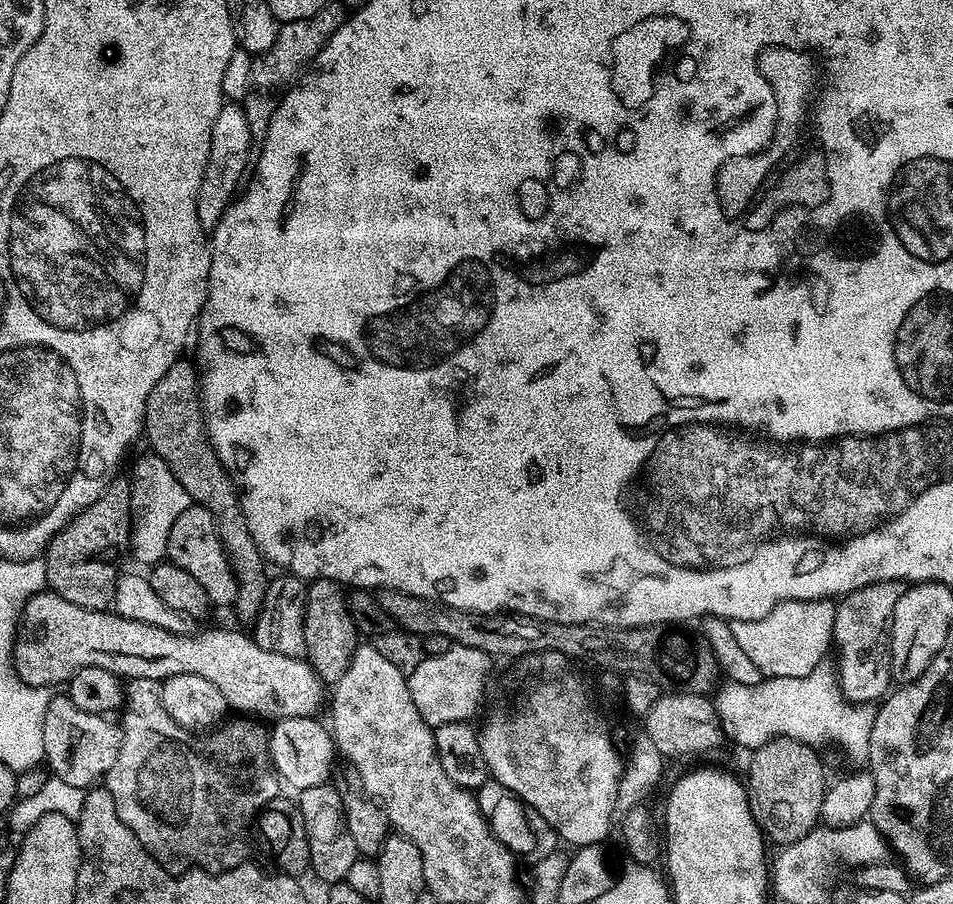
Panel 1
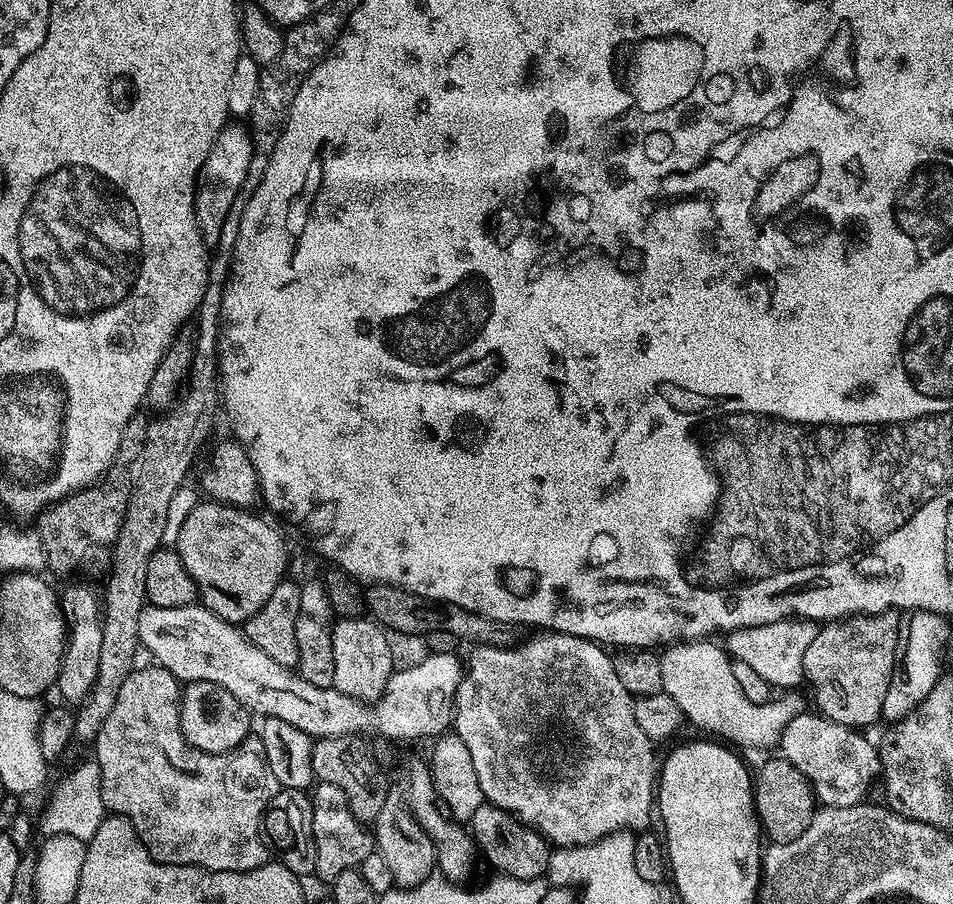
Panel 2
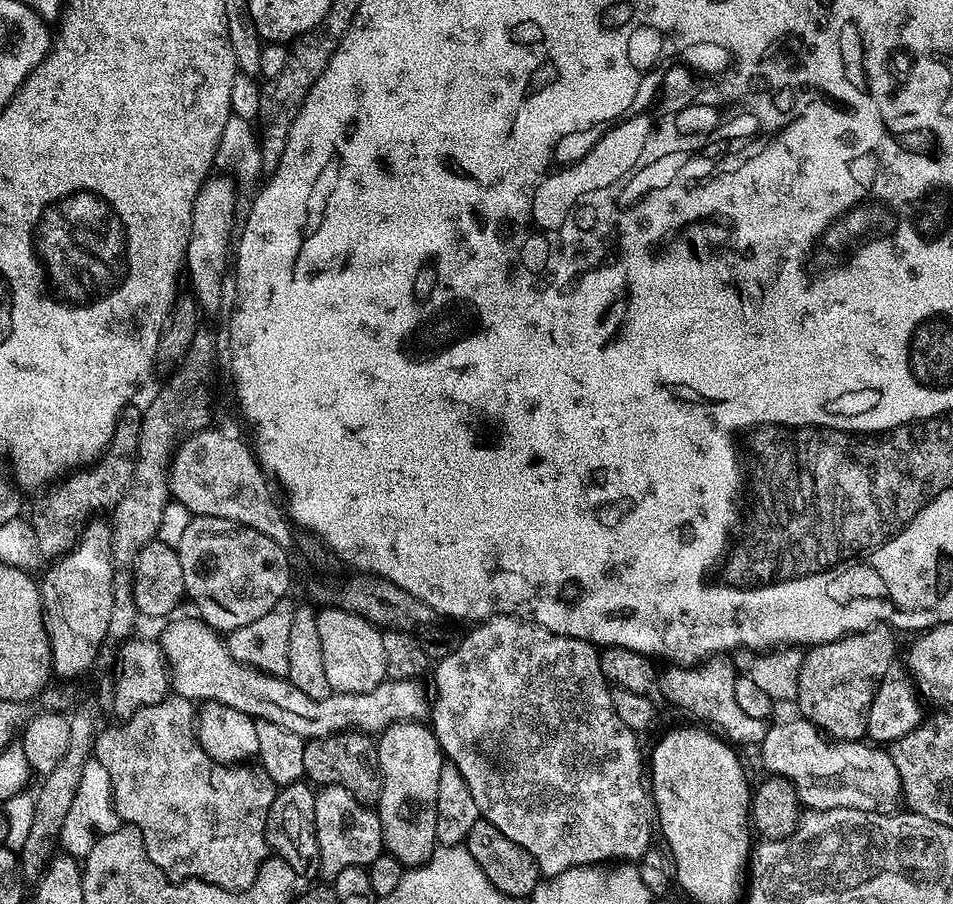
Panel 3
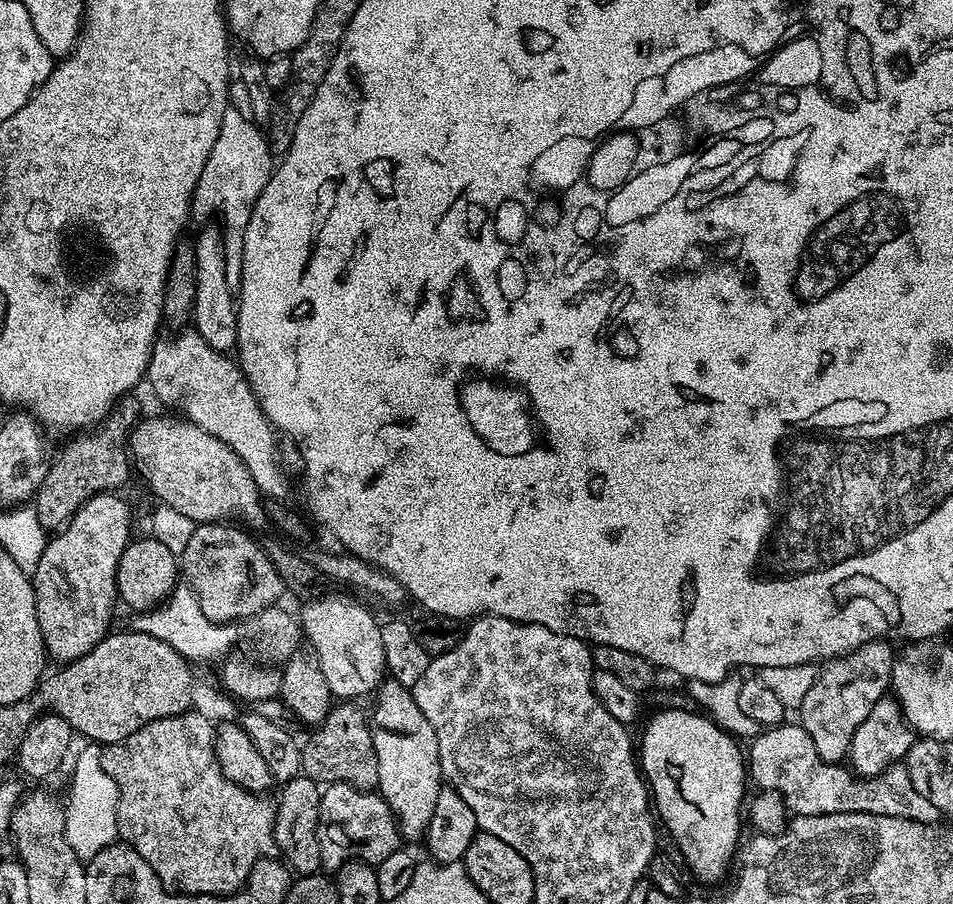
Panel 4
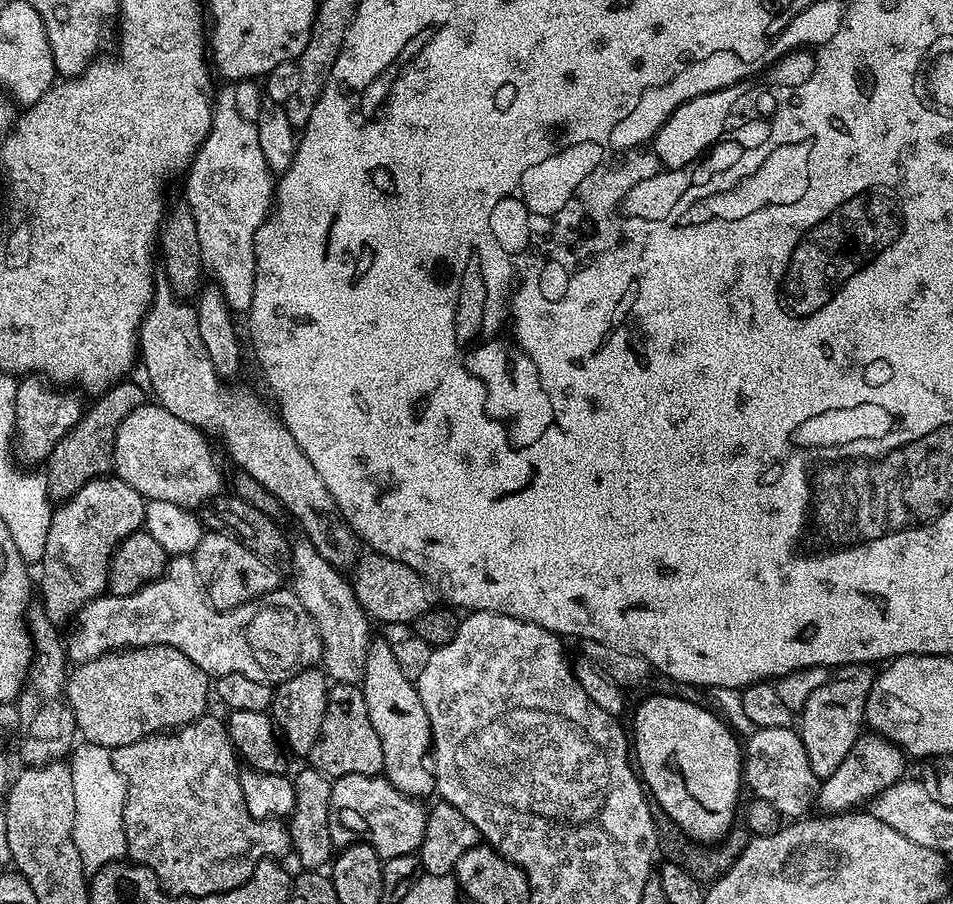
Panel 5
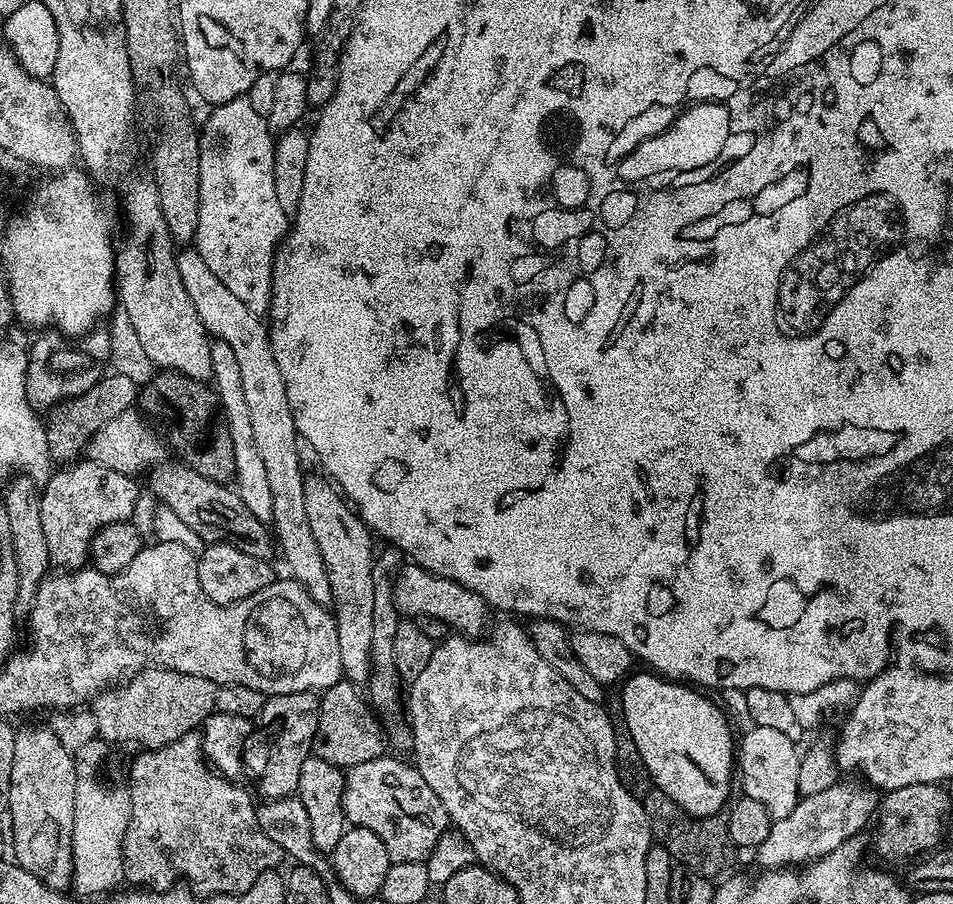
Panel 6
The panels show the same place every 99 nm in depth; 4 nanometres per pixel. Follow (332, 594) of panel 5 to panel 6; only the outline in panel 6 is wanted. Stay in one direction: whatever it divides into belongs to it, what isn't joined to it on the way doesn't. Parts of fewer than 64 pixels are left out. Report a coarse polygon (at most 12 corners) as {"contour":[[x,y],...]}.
{"contour":[[195,246],[175,257],[204,329],[242,373],[280,552],[310,598],[332,591],[265,321]]}

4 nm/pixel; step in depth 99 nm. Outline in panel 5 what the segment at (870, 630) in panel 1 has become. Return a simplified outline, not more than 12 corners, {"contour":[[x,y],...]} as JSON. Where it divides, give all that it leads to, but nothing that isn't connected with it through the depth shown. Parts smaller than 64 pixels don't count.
{"contour":[[841,667],[798,713],[810,770],[826,778],[860,739],[874,679]]}

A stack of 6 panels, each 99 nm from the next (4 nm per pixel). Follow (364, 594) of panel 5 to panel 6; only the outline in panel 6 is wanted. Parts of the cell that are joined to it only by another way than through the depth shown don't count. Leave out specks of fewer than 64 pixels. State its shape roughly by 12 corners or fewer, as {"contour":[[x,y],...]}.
{"contour":[[408,562],[390,588],[401,617],[442,618],[474,638],[488,603]]}

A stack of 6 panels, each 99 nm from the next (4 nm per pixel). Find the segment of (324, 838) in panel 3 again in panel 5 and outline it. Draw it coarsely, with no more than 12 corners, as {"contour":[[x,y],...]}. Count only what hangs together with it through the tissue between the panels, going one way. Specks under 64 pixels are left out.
{"contour":[[387,776],[332,780],[337,849],[419,853],[428,812]]}

